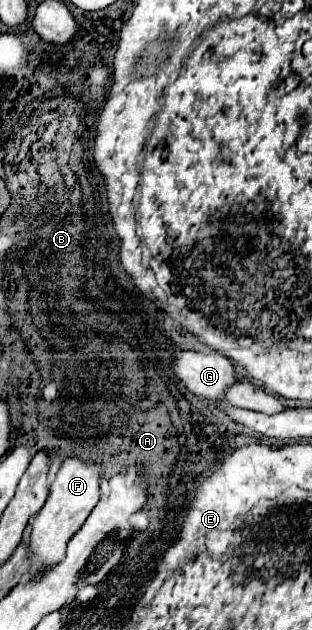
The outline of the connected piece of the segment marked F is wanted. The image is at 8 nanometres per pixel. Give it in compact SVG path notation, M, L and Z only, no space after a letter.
M69 457L63 461L55 481L51 483L51 493L41 511L35 515L29 535L29 549L33 553L31 575L39 569L55 565L65 555L65 545L71 535L83 525L93 507L99 501L99 481L101 481L101 463L83 457Z

